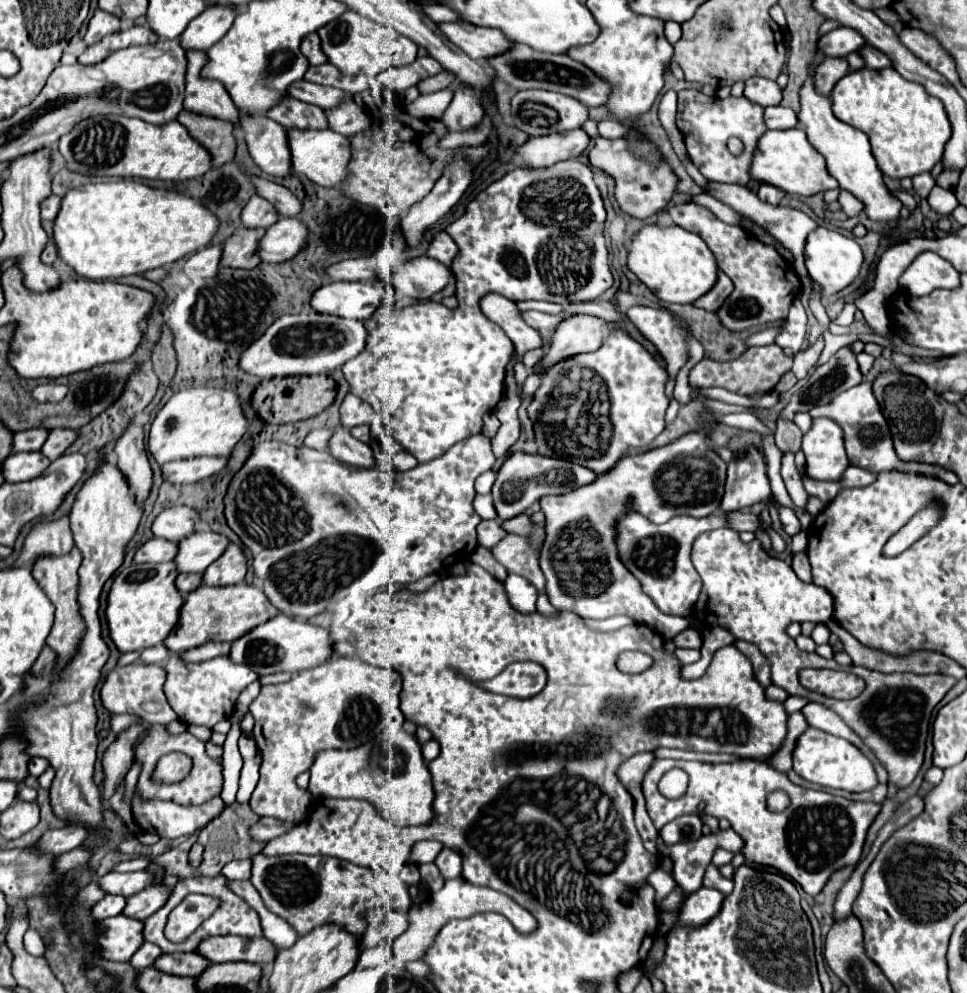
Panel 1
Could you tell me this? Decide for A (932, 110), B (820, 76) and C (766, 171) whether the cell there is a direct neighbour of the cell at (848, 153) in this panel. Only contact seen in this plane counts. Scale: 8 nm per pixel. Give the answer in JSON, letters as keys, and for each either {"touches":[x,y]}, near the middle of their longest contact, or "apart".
{"A":{"touches":[859,130]},"B":{"touches":[815,89]},"C":{"touches":[820,153]}}

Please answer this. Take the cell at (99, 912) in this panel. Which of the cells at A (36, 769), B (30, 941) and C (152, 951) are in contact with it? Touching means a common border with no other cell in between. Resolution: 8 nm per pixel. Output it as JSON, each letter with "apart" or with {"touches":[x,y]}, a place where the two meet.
{"A":"apart","B":"apart","C":"apart"}

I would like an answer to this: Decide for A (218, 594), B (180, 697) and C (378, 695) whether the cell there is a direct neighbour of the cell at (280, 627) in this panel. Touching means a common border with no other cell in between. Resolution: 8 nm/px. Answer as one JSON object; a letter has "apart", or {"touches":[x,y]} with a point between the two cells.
{"A":{"touches":[254,627]},"B":{"touches":[244,664]},"C":{"touches":[312,666]}}

